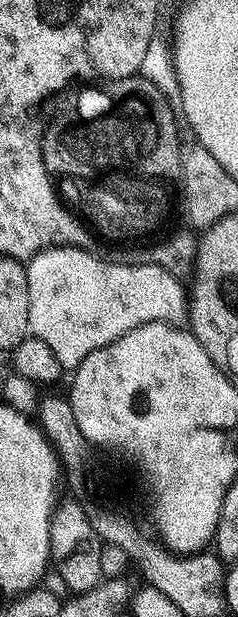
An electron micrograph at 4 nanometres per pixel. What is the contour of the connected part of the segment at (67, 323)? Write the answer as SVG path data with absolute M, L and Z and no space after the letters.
M45 248L43 252L36 253L33 258L26 264L26 277L28 278L28 322L30 323L30 331L32 336L52 350L63 370L73 370L80 366L80 362L84 362L84 358L88 358L88 354L92 354L92 350L100 350L104 346L108 346L116 338L120 338L124 334L128 334L132 329L138 328L141 324L172 324L182 326L188 320L188 292L184 287L183 281L177 280L172 274L168 274L168 270L164 270L160 266L149 262L141 262L142 264L113 264L110 260L101 260L98 256L93 256L93 251L84 248Z

